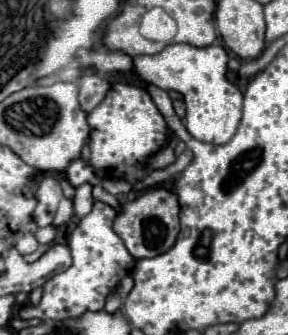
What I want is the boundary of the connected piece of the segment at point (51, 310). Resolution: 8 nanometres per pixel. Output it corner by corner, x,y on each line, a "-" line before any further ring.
95,203
93,211
85,215
67,235
67,243
71,249
73,263
65,271
53,275
43,285
43,297
37,307
21,307
21,319
67,319
81,317
85,311
101,311
105,305
105,297
119,285
123,277
127,277
135,267
135,257
127,251
123,239
113,231
115,209
105,203

